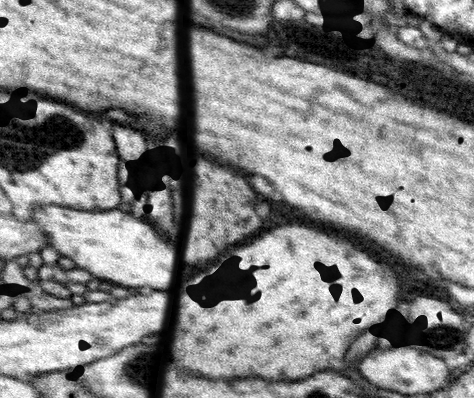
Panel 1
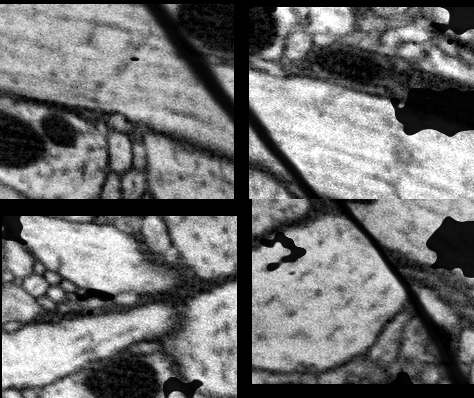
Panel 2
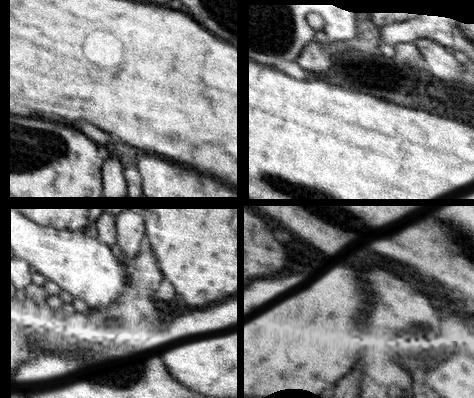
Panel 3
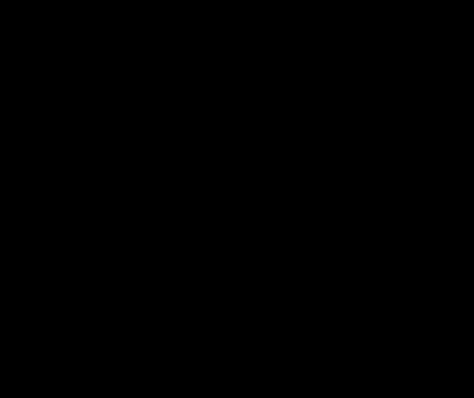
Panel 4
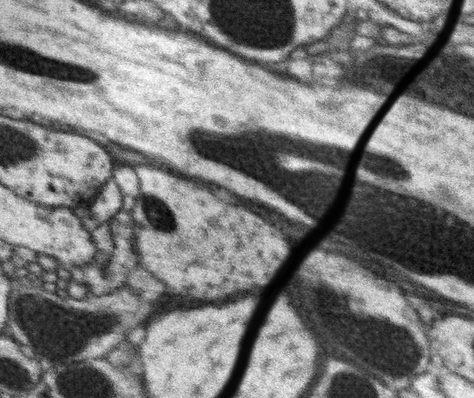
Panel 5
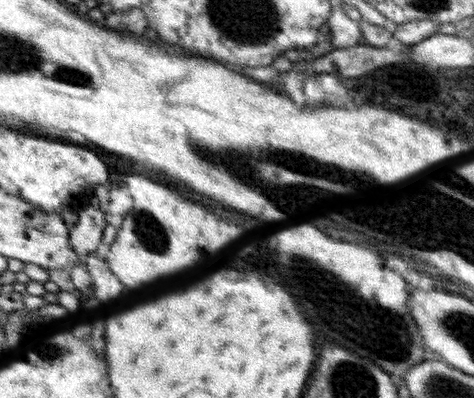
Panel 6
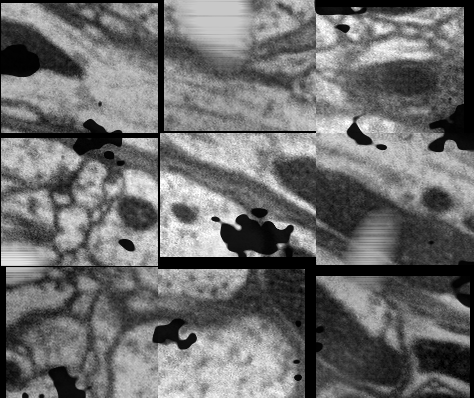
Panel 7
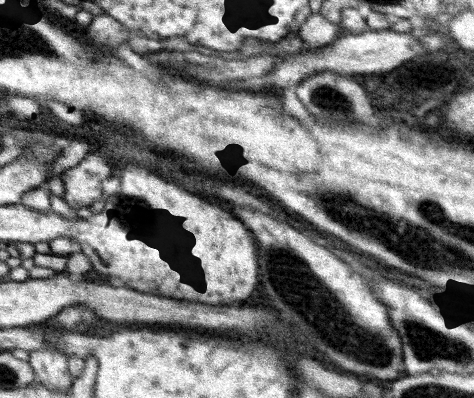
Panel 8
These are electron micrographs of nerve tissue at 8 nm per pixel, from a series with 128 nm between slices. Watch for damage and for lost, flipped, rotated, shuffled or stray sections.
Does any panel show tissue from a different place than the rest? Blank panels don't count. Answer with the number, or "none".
none

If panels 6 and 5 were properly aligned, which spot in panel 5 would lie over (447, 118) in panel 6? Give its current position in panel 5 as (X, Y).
(432, 98)

